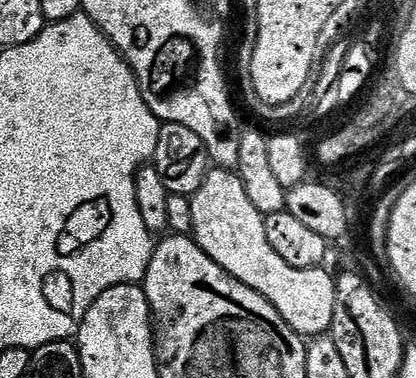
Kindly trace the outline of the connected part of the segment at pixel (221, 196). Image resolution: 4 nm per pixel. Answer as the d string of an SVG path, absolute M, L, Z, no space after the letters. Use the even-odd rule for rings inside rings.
M219 168L209 169L203 184L198 188L192 199L192 234L197 244L202 247L231 278L238 279L242 284L258 292L272 307L280 313L282 320L294 328L294 332L305 340L327 335L332 329L334 320L334 296L336 295L336 278L327 274L327 269L299 270L290 268L274 248L266 240L266 224L264 215L250 204L250 196L246 196L246 188L242 188L239 173Z

